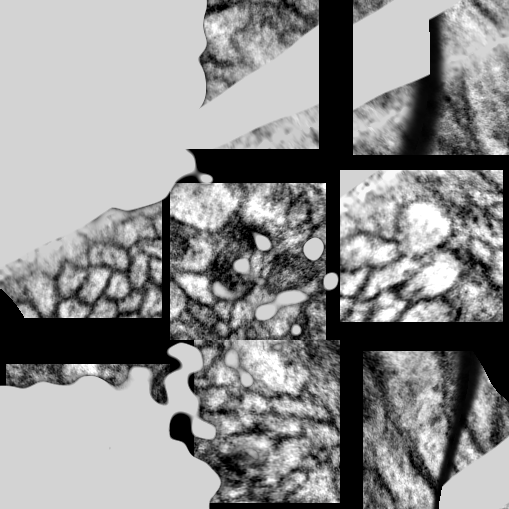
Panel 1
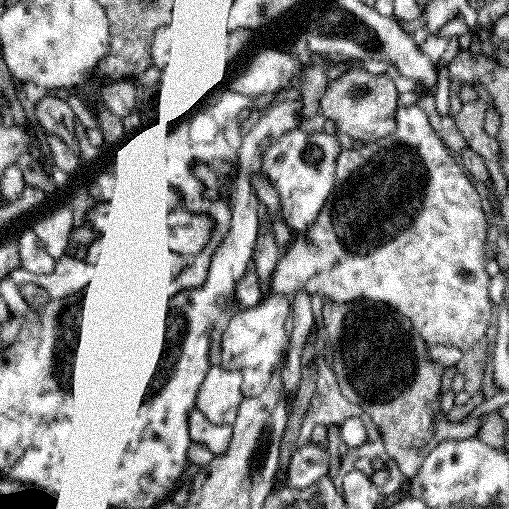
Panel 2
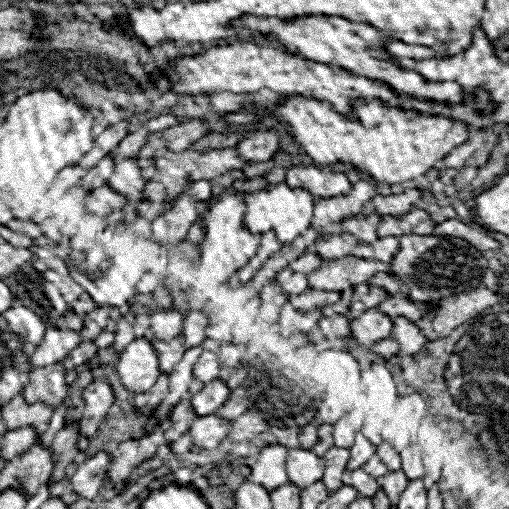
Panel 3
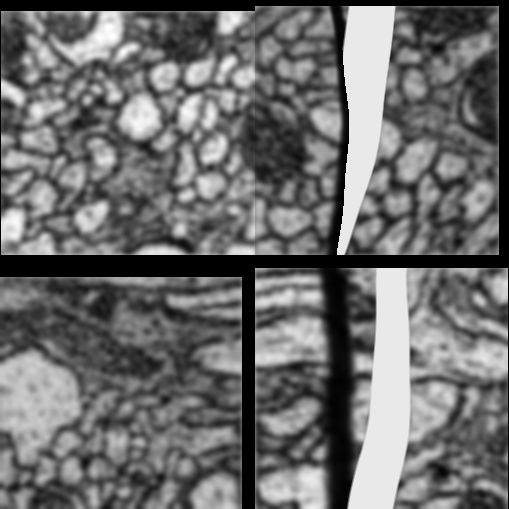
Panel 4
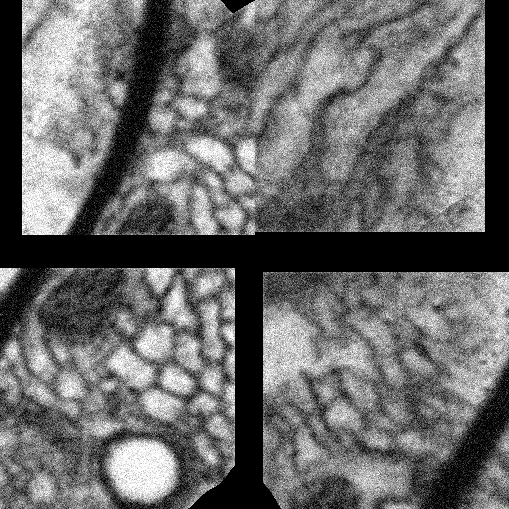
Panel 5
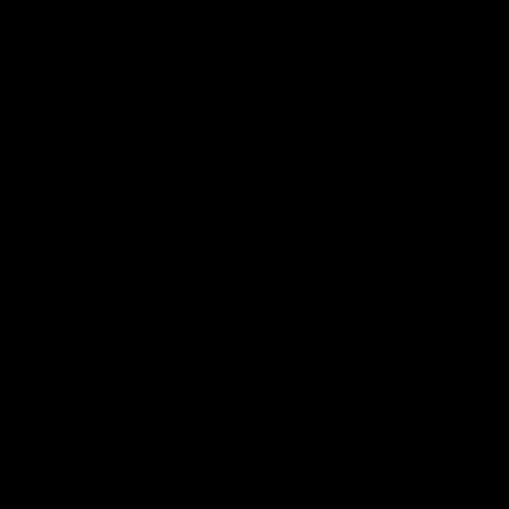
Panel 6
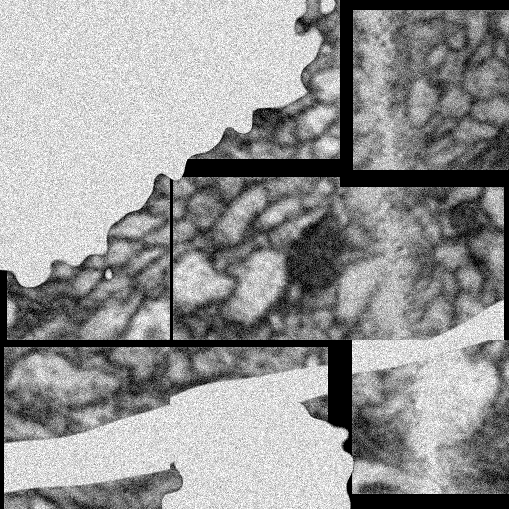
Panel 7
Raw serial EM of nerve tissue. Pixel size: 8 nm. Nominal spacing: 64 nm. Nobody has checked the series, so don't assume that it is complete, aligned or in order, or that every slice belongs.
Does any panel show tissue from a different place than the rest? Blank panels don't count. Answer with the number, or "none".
2

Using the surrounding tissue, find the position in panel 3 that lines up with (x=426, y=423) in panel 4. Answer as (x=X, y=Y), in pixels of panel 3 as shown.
(x=419, y=162)

